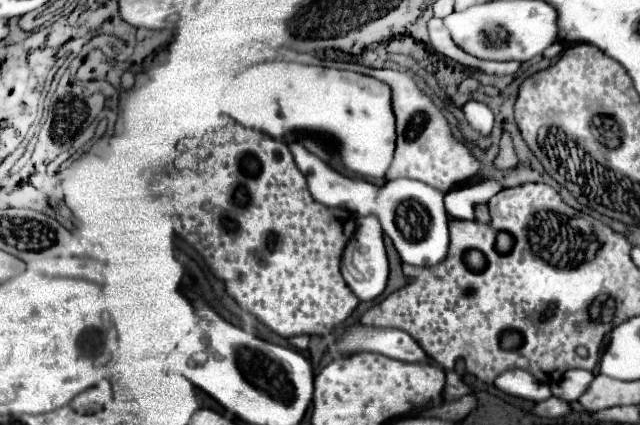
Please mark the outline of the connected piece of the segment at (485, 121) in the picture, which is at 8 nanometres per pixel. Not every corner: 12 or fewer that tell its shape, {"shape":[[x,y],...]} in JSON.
{"shape":[[468,101],[462,107],[472,129],[490,135],[494,115],[484,103]]}

